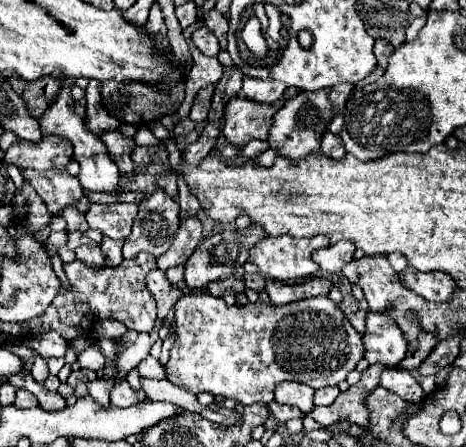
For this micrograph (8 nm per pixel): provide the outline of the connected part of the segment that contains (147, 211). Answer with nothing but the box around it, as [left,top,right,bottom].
[122,189,180,259]

